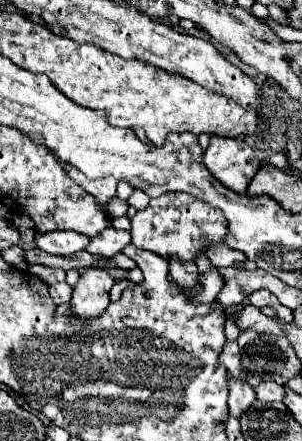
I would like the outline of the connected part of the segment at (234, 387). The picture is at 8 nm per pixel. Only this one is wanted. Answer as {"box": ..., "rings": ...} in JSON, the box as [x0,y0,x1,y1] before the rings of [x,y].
{"box":[229,381,255,417],"rings":[[[229,381],[229,413],[233,417],[241,417],[251,403],[255,401],[255,391],[251,385],[243,385],[243,381]]]}

